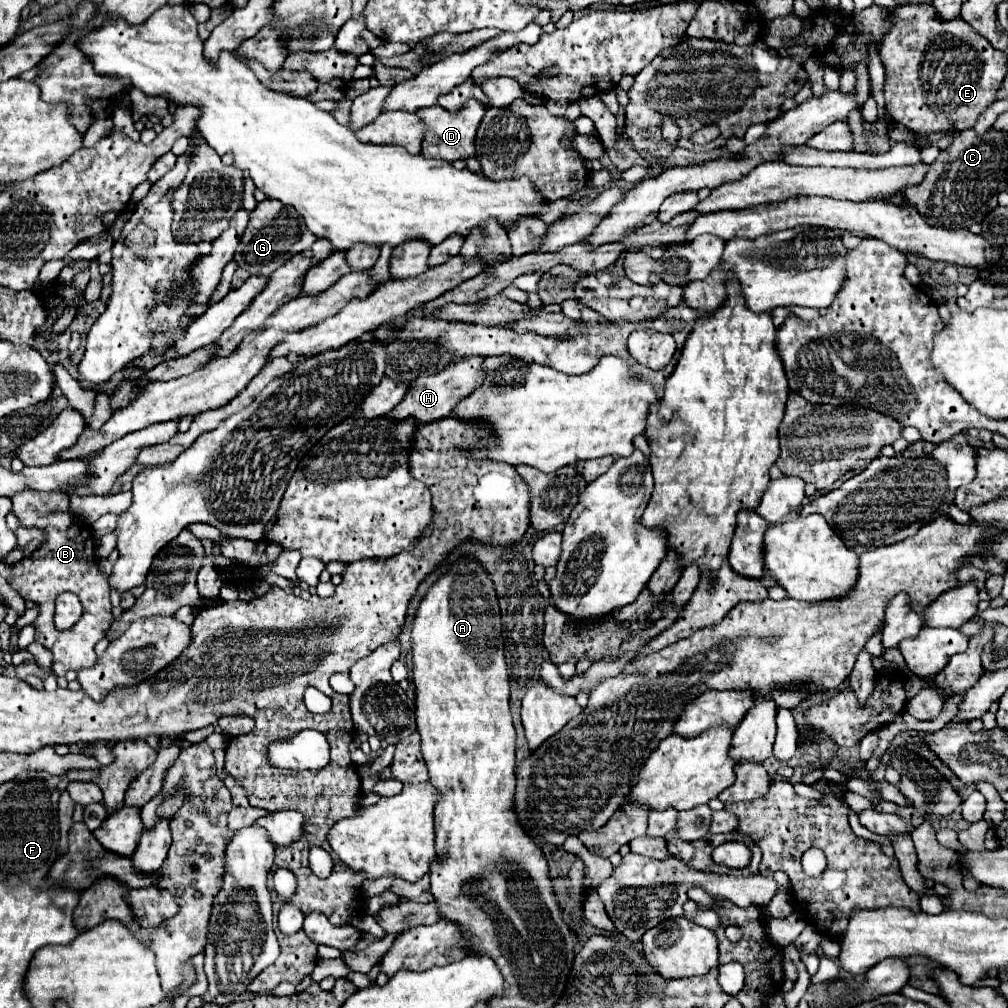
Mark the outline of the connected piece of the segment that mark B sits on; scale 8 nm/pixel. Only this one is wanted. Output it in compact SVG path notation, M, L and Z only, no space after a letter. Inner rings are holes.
M24 490L20 494L16 494L12 498L14 506L12 512L14 516L20 520L20 526L24 528L40 528L46 532L46 540L30 554L24 556L20 562L16 562L12 566L12 574L8 576L10 586L24 598L30 600L34 604L38 604L38 618L34 620L34 628L36 628L36 642L40 642L42 646L46 646L48 650L52 650L54 654L54 672L56 676L64 676L68 670L82 670L88 666L96 664L96 652L94 646L98 640L102 640L106 636L106 630L112 624L112 604L110 604L110 588L108 588L108 574L100 570L98 560L94 556L94 546L96 540L92 538L92 530L90 526L86 526L82 520L78 520L76 516L70 514L70 496L68 494L60 494L60 492L34 492L34 490ZM62 592L72 592L76 596L80 596L82 602L82 618L68 630L58 630L54 626L54 600L58 594Z

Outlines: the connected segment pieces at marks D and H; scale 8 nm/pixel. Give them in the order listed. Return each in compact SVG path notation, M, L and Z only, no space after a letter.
M470 100L458 114L452 114L438 104L428 106L428 108L420 108L416 114L428 126L426 138L422 142L422 154L426 158L442 158L446 162L466 160L466 158L474 156L474 136L476 136L476 130L480 126L484 112L486 112L486 108L476 100Z
M468 358L468 360L460 360L456 364L452 364L450 368L438 372L438 374L432 374L432 376L422 376L422 378L416 378L412 380L412 384L408 386L408 394L404 396L404 400L388 412L388 418L390 420L406 420L406 418L414 418L418 424L430 424L430 422L436 422L436 420L442 420L442 418L448 418L452 408L462 400L466 398L468 394L472 394L482 378L484 378L484 372L480 370L482 366L482 360L484 358Z

